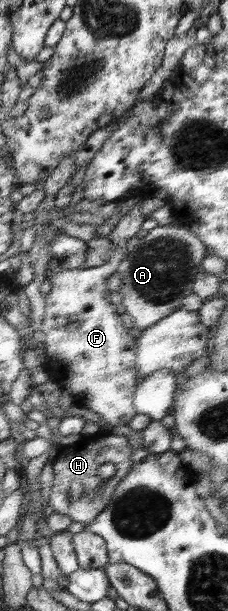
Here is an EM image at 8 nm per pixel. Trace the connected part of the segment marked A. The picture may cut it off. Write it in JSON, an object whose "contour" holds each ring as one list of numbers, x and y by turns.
{"contour":[[175,222,175,226,159,225,159,228,167,228,167,236,157,238,152,242,141,239,141,243,126,254,115,272,121,278,121,289,117,292,123,296,122,303,125,306,125,312,132,316,135,327,141,331,182,307,183,298,192,293,194,278,207,251,205,243,189,227,181,227]]}

